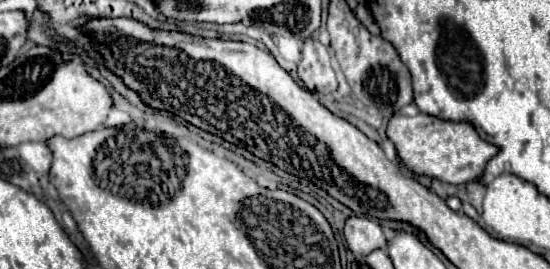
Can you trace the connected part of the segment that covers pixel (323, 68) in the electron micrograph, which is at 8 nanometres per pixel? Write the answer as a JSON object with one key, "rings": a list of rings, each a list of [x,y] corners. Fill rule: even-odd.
{"rings":[[[305,40],[303,58],[299,62],[299,78],[313,94],[327,94],[337,90],[333,56],[319,40]]]}

